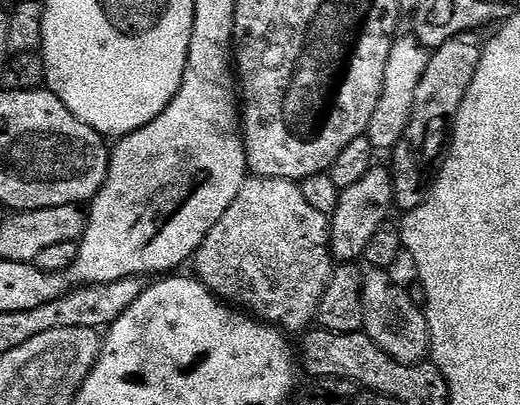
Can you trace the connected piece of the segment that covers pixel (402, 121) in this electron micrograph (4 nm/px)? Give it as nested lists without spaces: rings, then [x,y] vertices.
[[[414,37],[395,38],[394,47],[388,57],[388,65],[384,69],[384,85],[380,93],[380,101],[372,113],[372,121],[366,126],[365,136],[375,152],[393,152],[408,129],[408,121],[412,117],[412,109],[416,105],[416,89],[420,89],[420,81],[424,77],[426,67],[430,64],[430,55],[425,47]]]

